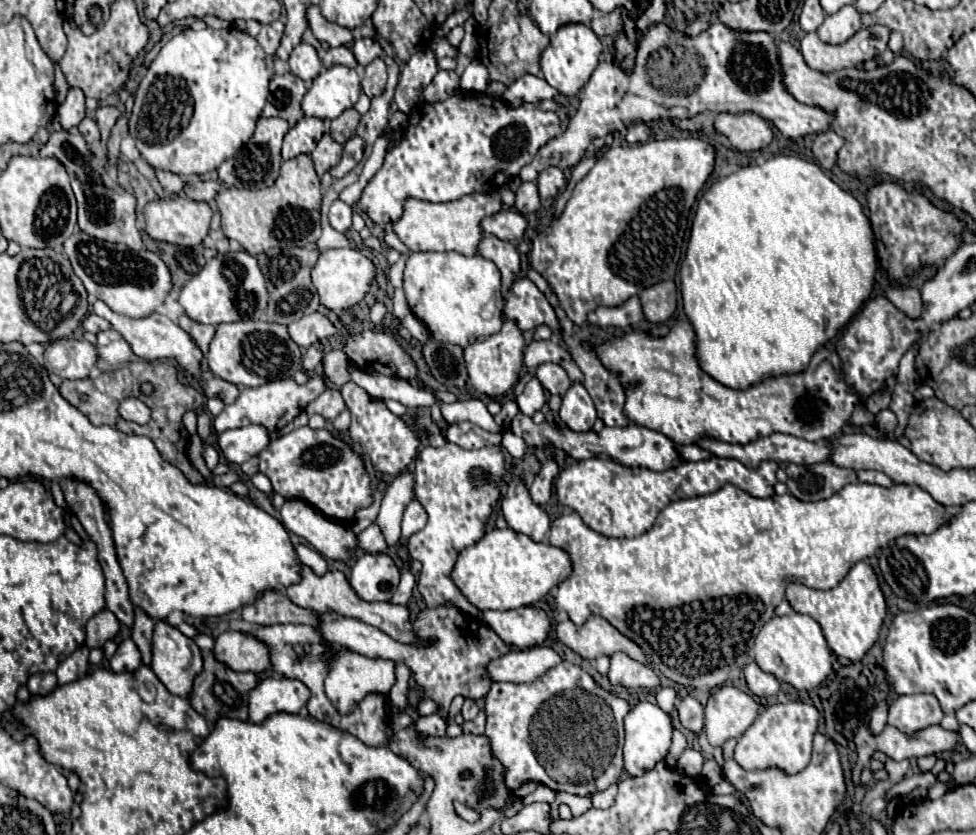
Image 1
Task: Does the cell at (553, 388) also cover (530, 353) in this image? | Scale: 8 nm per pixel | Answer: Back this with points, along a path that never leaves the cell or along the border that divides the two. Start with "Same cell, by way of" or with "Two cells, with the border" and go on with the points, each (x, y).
Two cells, with the border (534, 372), (540, 364), (560, 364), (566, 370), (573, 383)

